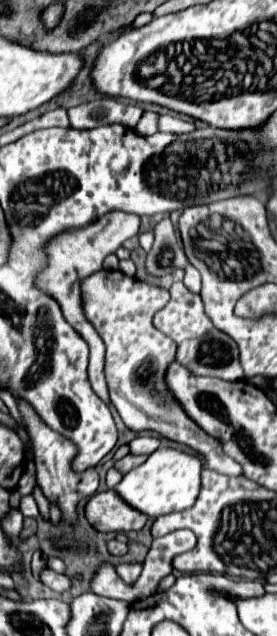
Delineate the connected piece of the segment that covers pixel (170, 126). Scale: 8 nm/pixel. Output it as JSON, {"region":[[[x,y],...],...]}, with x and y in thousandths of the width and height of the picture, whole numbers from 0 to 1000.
{"region":[[[588,182],[581,186],[581,204],[588,208],[632,208],[632,211],[661,211],[661,208],[690,208],[704,201],[697,192],[668,192],[646,182]]]}

